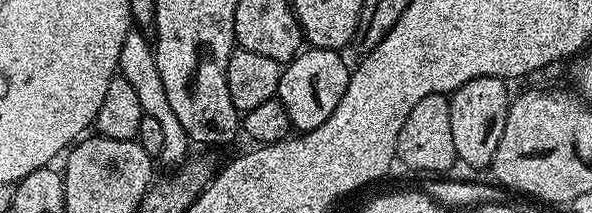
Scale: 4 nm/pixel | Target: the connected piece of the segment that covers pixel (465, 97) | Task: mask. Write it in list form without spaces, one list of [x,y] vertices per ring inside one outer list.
[[[480,77],[463,83],[463,87],[459,87],[449,97],[451,135],[455,138],[457,160],[462,166],[470,165],[473,169],[481,169],[484,165],[485,168],[492,166],[495,147],[499,147],[499,138],[503,136],[503,126],[507,123],[507,111],[511,100],[511,92],[509,93],[509,89],[505,85],[508,84],[504,77]]]

